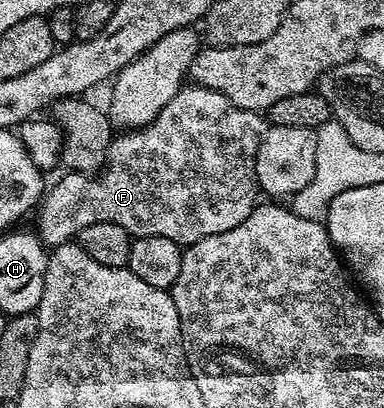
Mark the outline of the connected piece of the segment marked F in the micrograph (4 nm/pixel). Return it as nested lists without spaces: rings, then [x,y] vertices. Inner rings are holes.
[[[184,85],[175,94],[173,101],[169,101],[169,105],[165,105],[165,109],[161,109],[161,113],[157,115],[153,122],[146,123],[144,127],[124,130],[114,136],[106,166],[98,174],[83,175],[81,172],[61,174],[63,176],[60,177],[59,184],[52,191],[50,188],[38,204],[39,227],[37,226],[37,234],[43,240],[44,247],[54,249],[62,243],[72,242],[79,236],[81,229],[98,223],[121,225],[121,229],[128,231],[132,237],[169,237],[169,241],[180,245],[190,245],[201,241],[205,237],[213,237],[217,233],[229,233],[229,229],[237,229],[237,225],[241,225],[241,221],[245,221],[245,217],[249,217],[249,213],[257,205],[257,198],[255,199],[255,195],[257,196],[255,158],[257,157],[257,149],[261,149],[261,141],[265,137],[268,126],[268,120],[258,111],[241,109],[237,105],[233,105],[233,101],[229,101],[229,97],[225,97],[208,87]]]

